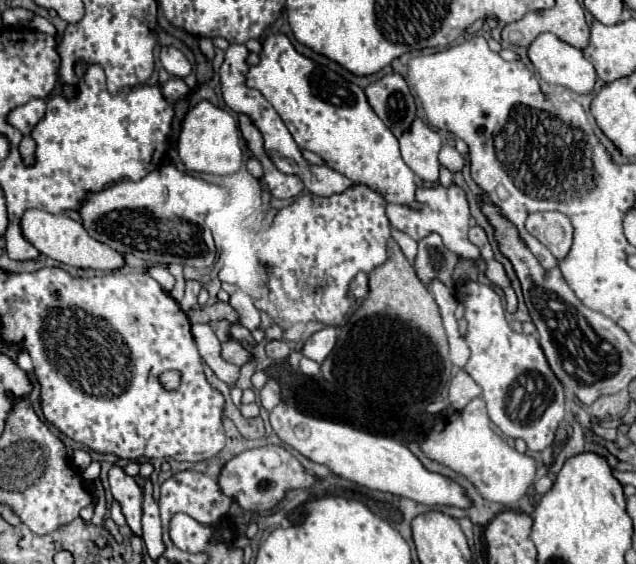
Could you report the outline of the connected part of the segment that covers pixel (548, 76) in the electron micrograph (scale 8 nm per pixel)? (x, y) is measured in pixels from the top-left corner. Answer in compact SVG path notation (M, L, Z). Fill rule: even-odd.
M543 33L539 35L531 45L529 45L529 59L535 65L537 73L541 75L543 81L551 83L551 85L563 85L575 93L593 93L597 75L593 65L583 57L583 53L571 45L567 45L565 41L561 41L559 37L551 35L551 33Z

